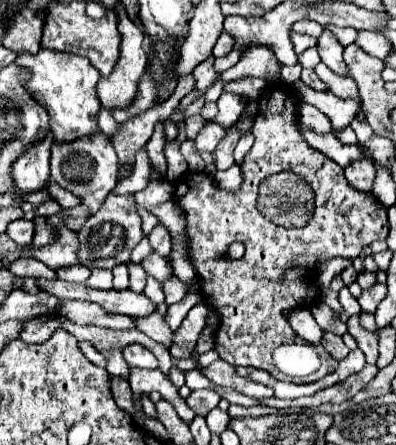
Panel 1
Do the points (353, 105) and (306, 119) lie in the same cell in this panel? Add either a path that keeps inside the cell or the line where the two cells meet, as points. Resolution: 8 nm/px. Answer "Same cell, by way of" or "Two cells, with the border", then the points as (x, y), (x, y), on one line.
Two cells, with the border (301, 102), (312, 104), (313, 106), (319, 108), (321, 112), (324, 112), (328, 116), (328, 121), (331, 121), (333, 132)

